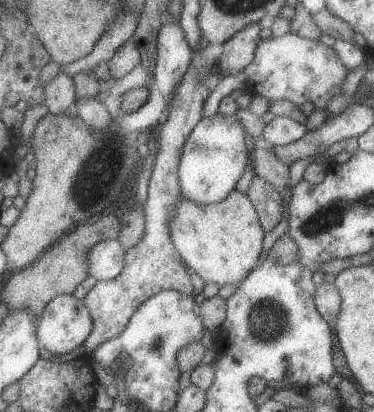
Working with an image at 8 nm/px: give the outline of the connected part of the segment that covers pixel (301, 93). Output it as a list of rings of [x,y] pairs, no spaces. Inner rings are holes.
[[[292,32],[260,41],[252,63],[242,71],[248,76],[247,87],[269,100],[288,100],[298,107],[312,103],[316,110],[327,112],[330,99],[342,94],[342,83],[348,74],[333,47]]]

